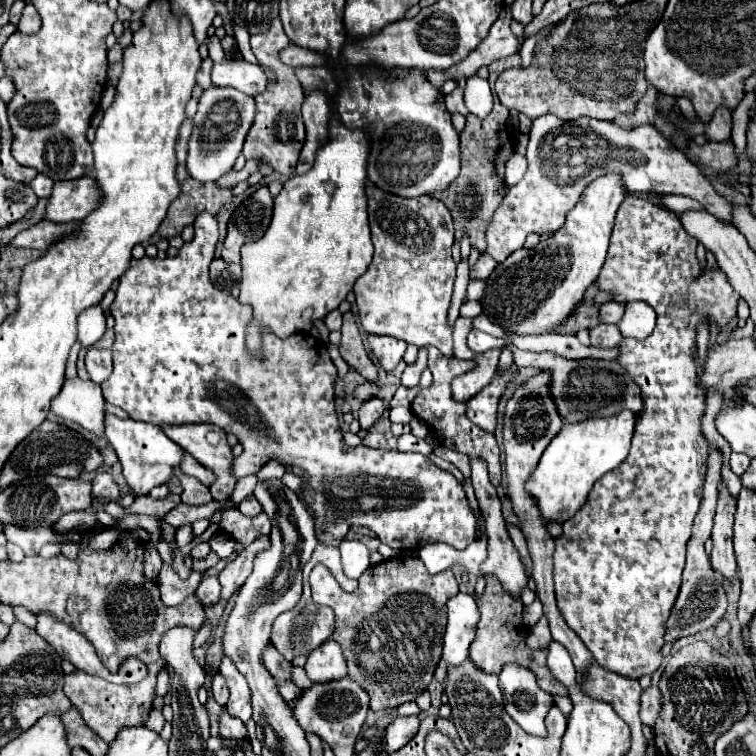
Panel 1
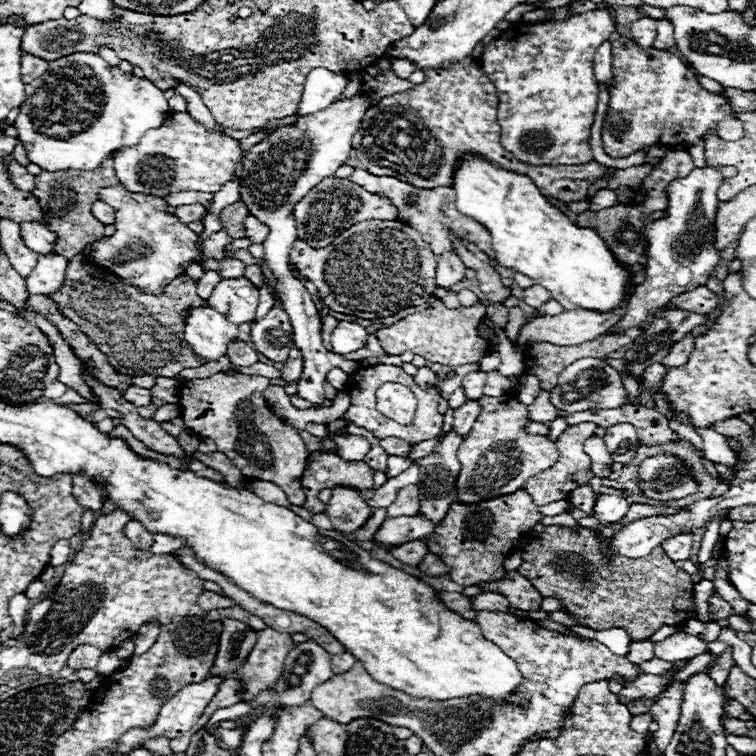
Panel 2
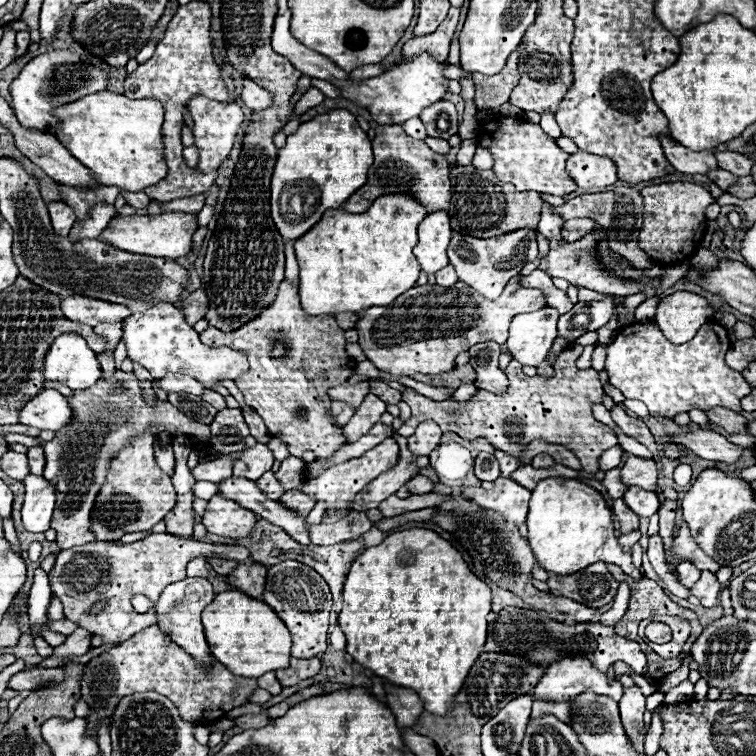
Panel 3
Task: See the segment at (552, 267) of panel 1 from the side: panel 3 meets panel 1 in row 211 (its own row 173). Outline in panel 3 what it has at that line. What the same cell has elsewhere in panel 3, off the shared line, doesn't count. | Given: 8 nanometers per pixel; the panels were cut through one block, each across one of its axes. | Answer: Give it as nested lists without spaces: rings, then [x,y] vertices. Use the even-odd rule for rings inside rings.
[[[578,150],[568,158],[566,170],[576,178],[576,184],[580,188],[592,188],[592,186],[612,186],[618,180],[616,164],[606,156],[596,156],[584,150]]]

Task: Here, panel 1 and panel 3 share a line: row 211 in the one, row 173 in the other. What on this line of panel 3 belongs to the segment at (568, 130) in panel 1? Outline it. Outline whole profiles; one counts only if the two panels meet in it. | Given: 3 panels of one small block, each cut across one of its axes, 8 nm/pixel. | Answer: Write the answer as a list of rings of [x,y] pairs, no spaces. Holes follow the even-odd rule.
[[[494,118],[492,122],[482,124],[478,128],[476,140],[494,154],[496,176],[502,182],[514,184],[520,192],[534,190],[540,194],[566,196],[578,188],[574,178],[566,172],[566,160],[570,154],[560,150],[556,140],[544,134],[538,124],[524,122],[518,118]],[[720,168],[710,170],[710,172],[708,172],[708,178],[710,178],[714,184],[718,184],[722,190],[728,190],[728,188],[736,182],[736,176],[734,176],[734,174],[730,174],[730,172],[726,172],[726,170],[720,170]]]

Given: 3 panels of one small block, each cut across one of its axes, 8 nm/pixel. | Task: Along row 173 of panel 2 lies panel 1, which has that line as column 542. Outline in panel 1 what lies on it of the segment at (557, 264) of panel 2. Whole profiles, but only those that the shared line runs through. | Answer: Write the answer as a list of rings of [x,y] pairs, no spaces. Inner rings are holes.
[[[622,410],[614,416],[604,418],[588,418],[584,422],[566,422],[562,430],[554,436],[550,446],[544,450],[538,468],[528,480],[526,488],[536,498],[538,508],[546,522],[556,520],[564,522],[574,516],[576,510],[586,502],[588,492],[594,482],[602,478],[606,472],[618,468],[630,450],[630,438],[634,430],[636,414],[630,410]]]

